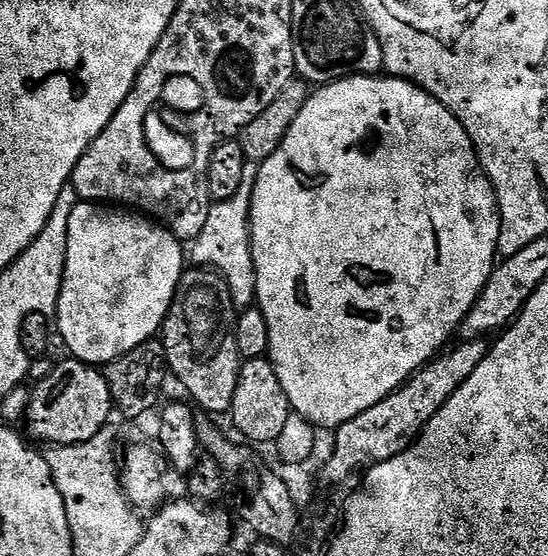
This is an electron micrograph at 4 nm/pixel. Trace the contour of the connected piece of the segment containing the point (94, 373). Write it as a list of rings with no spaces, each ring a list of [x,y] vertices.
[[[58,360],[53,372],[32,386],[29,409],[23,418],[24,424],[29,424],[28,436],[34,442],[46,441],[46,446],[49,447],[78,445],[95,439],[95,435],[102,433],[108,426],[105,424],[108,423],[109,416],[114,416],[115,413],[111,387],[107,387],[104,372],[92,364],[69,360]]]

